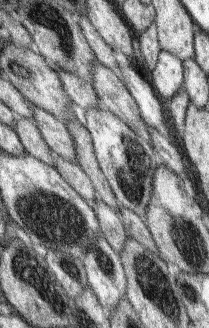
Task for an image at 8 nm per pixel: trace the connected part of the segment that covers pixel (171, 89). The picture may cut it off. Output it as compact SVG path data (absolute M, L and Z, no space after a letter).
M161 51L156 67L151 70L153 89L160 99L172 98L179 88L183 87L184 68L183 62L170 54Z

